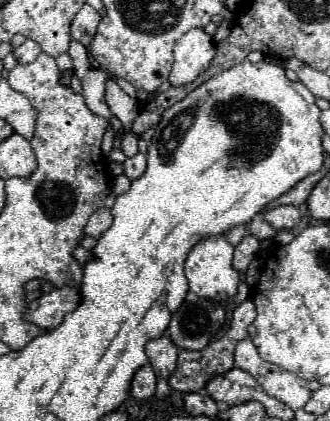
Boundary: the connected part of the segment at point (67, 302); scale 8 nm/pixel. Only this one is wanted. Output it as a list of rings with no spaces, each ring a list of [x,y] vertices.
[[[77,287],[53,289],[51,293],[45,293],[43,297],[31,301],[25,319],[43,329],[55,329],[61,325],[67,313],[79,307],[79,303],[81,303],[81,293]]]

